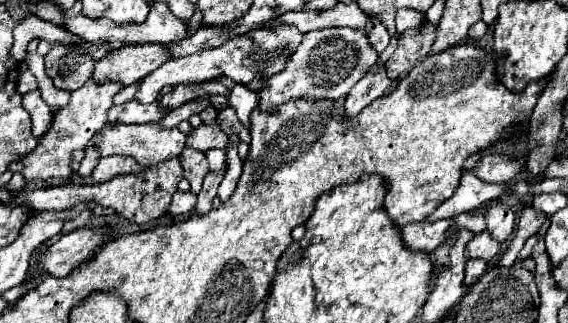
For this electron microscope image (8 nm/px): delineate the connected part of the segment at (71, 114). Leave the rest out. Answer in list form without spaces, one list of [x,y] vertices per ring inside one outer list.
[[[89,79],[81,89],[71,93],[71,101],[67,107],[59,109],[53,115],[53,123],[51,129],[47,131],[47,135],[39,141],[37,149],[33,153],[29,153],[21,163],[23,167],[23,175],[27,179],[25,189],[33,189],[39,185],[67,185],[65,177],[71,175],[71,151],[73,149],[83,149],[87,145],[89,139],[93,139],[93,135],[97,131],[103,129],[103,125],[107,125],[107,111],[113,105],[113,97],[119,93],[123,85],[119,85],[117,81],[103,81],[97,83],[95,79]]]

